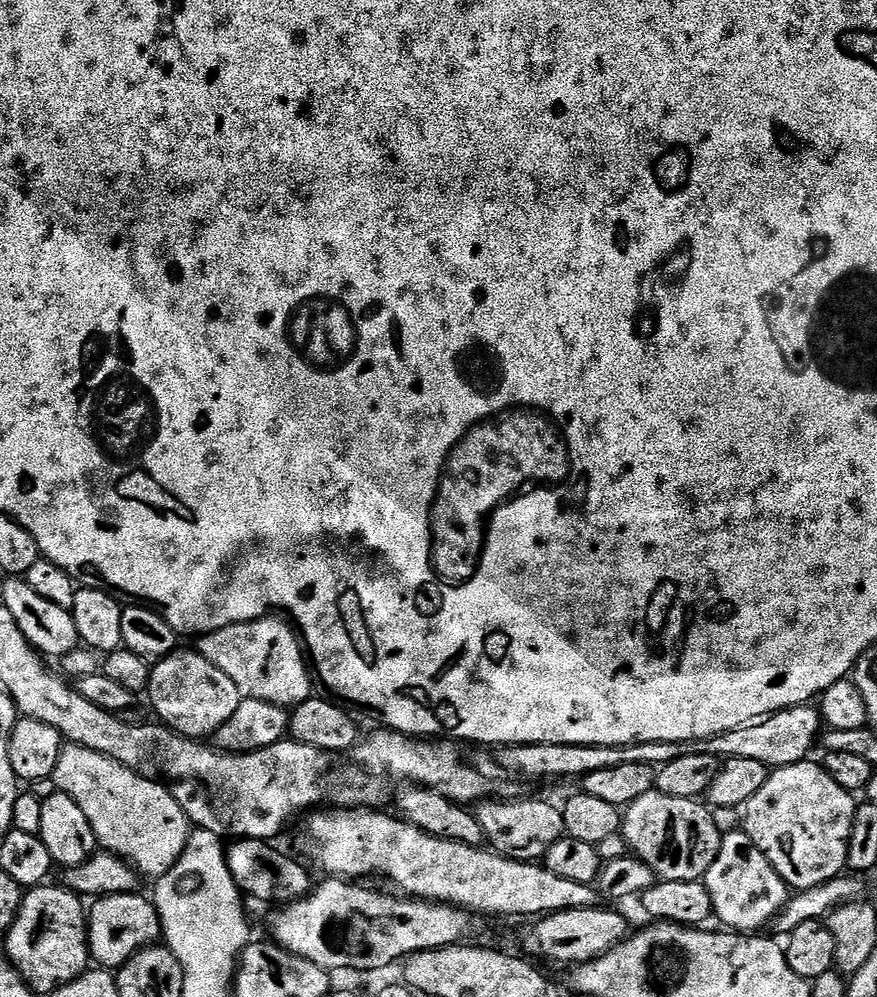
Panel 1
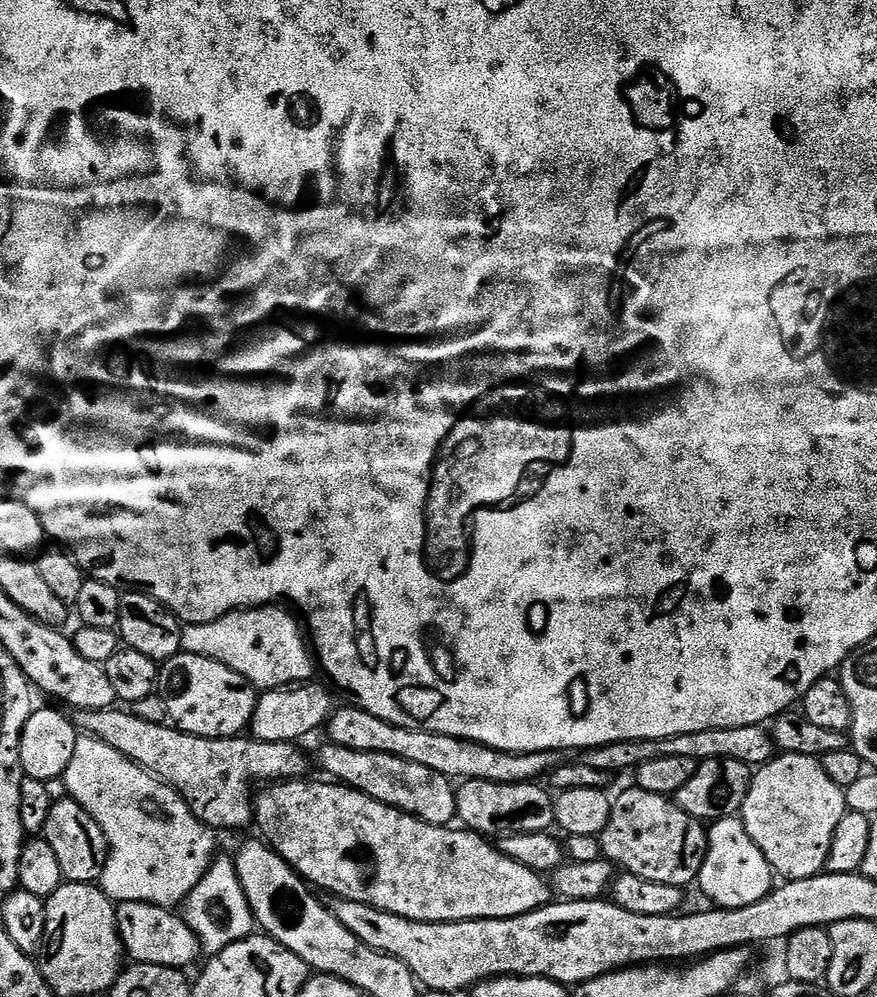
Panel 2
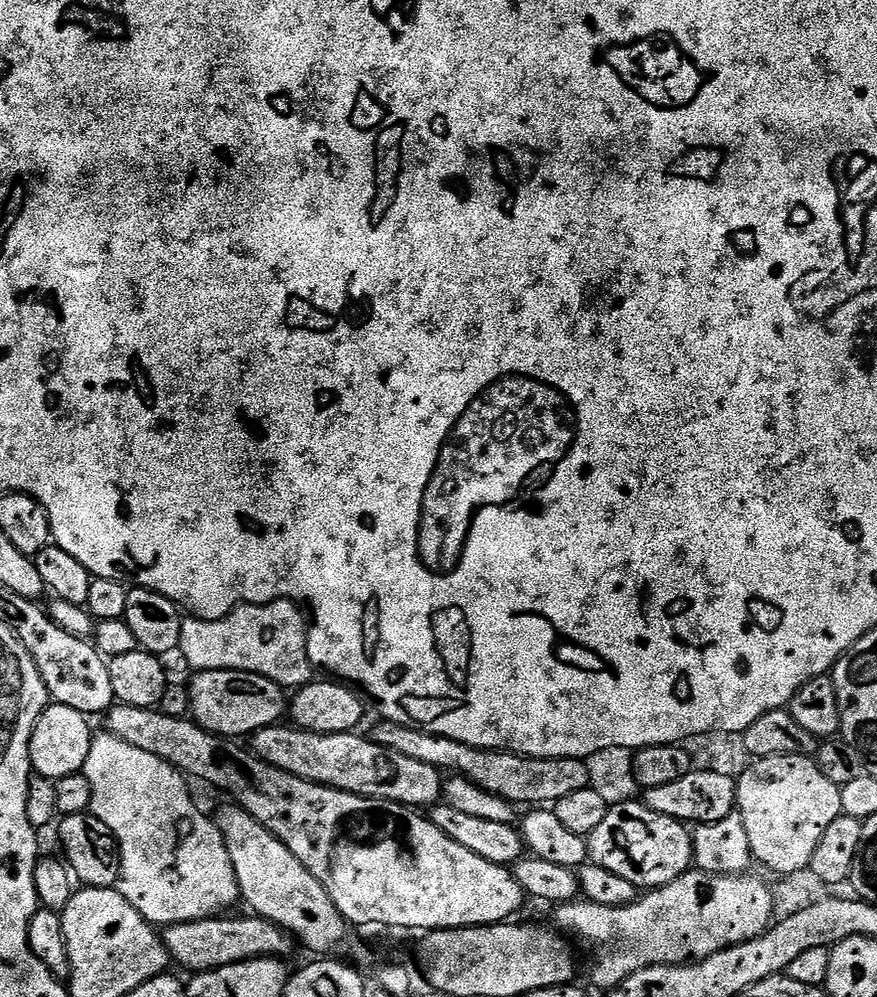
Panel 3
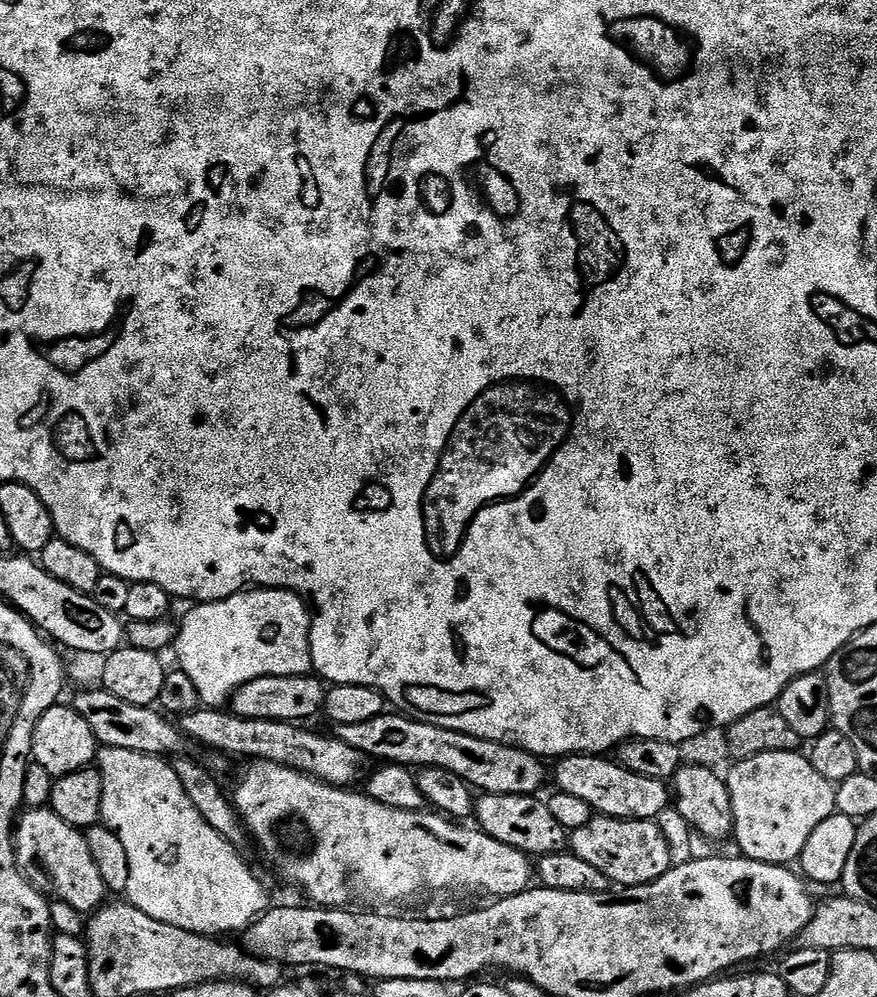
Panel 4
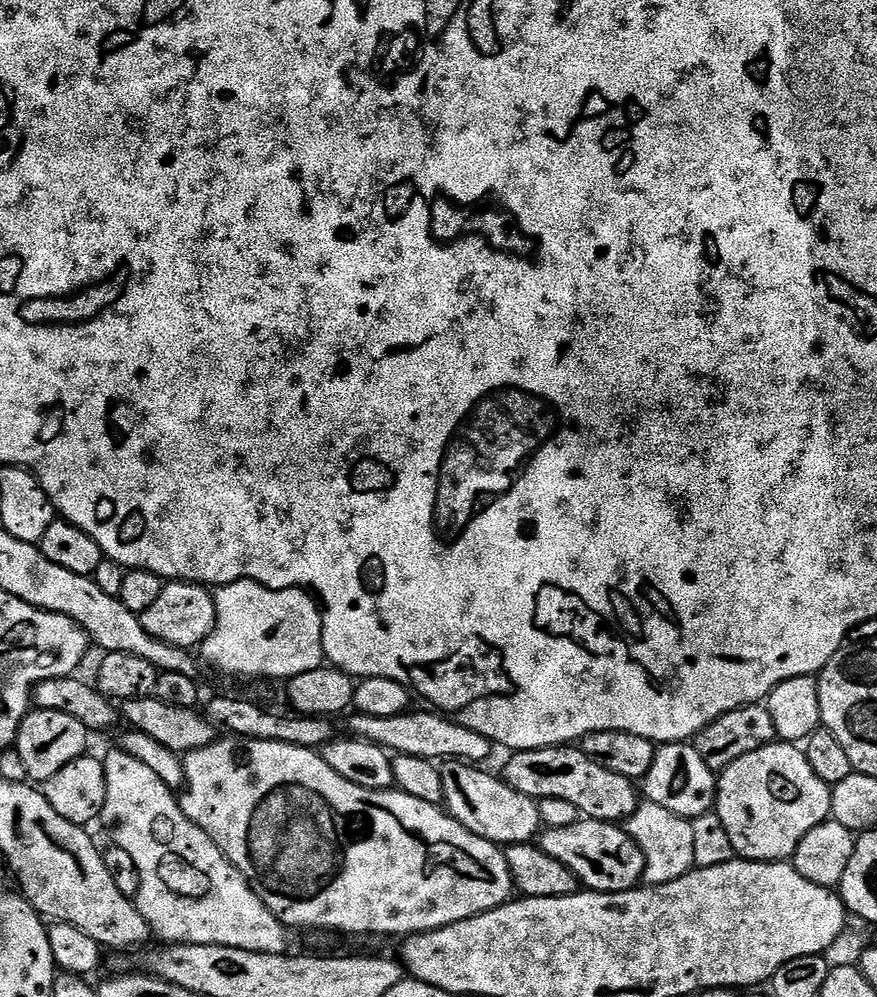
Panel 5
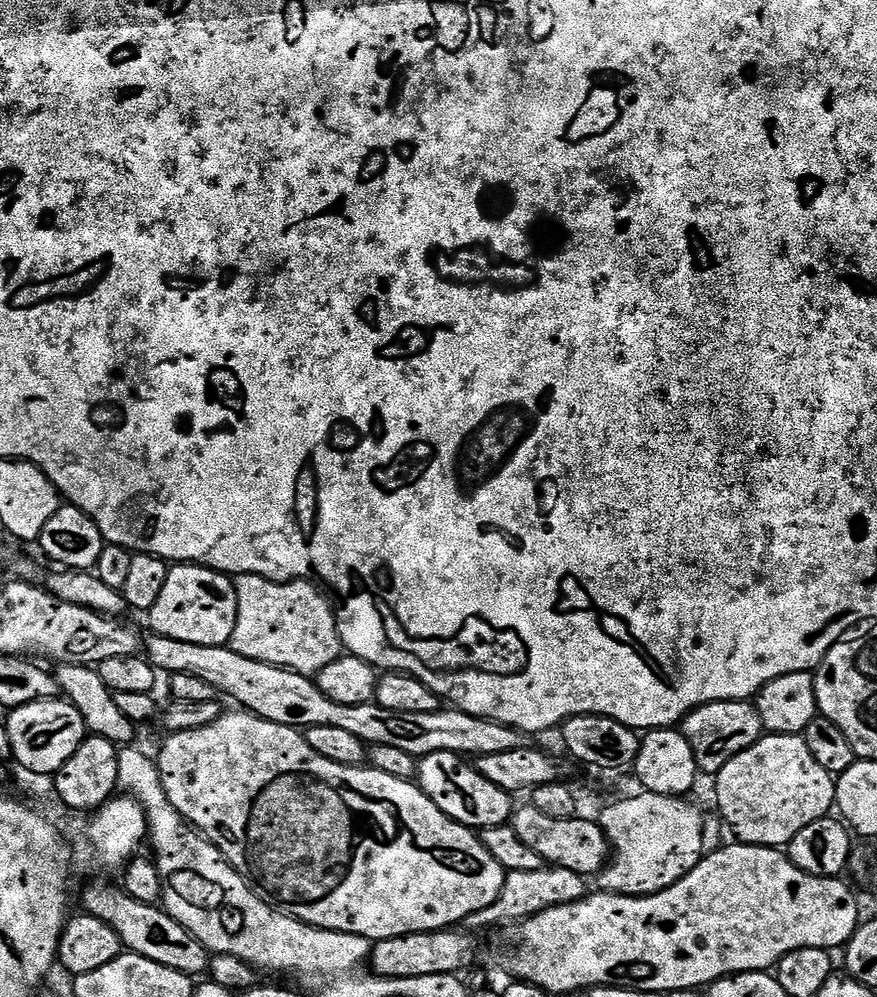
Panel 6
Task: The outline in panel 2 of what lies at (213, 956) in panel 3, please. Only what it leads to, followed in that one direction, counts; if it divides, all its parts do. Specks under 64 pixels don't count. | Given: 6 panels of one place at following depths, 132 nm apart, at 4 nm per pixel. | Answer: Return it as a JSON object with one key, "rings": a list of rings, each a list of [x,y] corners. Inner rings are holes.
{"rings":[[[146,902],[117,903],[116,921],[118,922],[120,941],[124,944],[129,961],[150,966],[188,970],[188,967],[199,956],[202,956],[200,939],[194,934],[194,930],[190,930],[183,915],[177,914],[173,909]]]}

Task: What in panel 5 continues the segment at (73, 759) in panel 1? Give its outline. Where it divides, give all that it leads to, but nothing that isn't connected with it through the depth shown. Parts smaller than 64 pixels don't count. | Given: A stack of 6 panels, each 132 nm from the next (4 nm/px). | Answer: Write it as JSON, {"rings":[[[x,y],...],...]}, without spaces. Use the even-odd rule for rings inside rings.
{"rings":[[[113,750],[109,756],[103,757],[104,769],[106,770],[106,806],[102,817],[103,823],[108,823],[112,827],[112,832],[116,835],[114,840],[115,847],[126,850],[126,854],[130,854],[130,858],[134,858],[134,864],[138,866],[138,874],[140,875],[140,889],[134,898],[136,908],[148,919],[148,923],[152,925],[158,936],[162,936],[162,940],[170,944],[213,944],[214,946],[234,946],[238,950],[254,950],[255,952],[284,952],[288,944],[289,929],[280,923],[278,917],[264,905],[261,893],[250,883],[248,877],[242,875],[235,866],[224,856],[224,851],[202,831],[196,823],[190,818],[186,818],[184,811],[180,809],[180,801],[177,793],[166,786],[166,782],[162,782],[162,778],[158,778],[158,774],[154,774],[154,770],[150,770],[150,766],[146,766],[142,762],[138,762],[138,758],[130,758],[130,754],[119,750]]]}

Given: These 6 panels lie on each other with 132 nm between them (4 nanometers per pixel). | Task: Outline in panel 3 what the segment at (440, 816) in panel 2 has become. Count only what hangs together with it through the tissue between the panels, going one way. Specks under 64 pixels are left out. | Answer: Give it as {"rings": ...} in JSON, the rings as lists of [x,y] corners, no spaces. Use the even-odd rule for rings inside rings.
{"rings":[[[295,726],[284,727],[263,728],[253,732],[250,737],[251,751],[258,759],[278,770],[286,770],[315,784],[326,784],[329,788],[337,788],[371,800],[405,804],[406,807],[417,810],[427,809],[441,799],[444,790],[441,769],[426,762],[406,758],[406,754],[398,754],[398,750],[378,745],[367,735],[360,736],[356,732],[322,734]]]}

